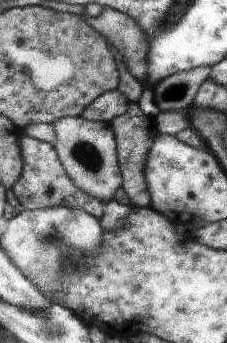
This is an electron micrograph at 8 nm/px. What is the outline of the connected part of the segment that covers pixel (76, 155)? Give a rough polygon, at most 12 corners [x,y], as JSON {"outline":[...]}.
{"outline":[[52,121],[74,183],[104,203],[123,182],[110,122]]}

